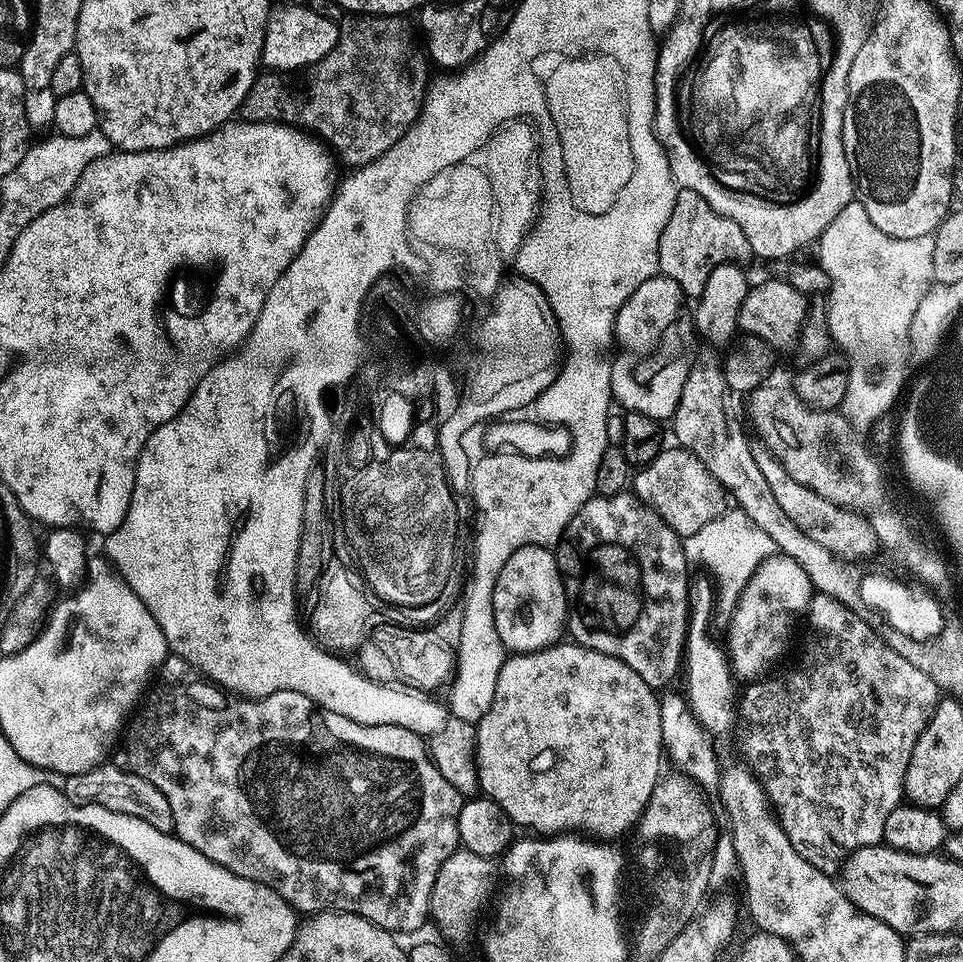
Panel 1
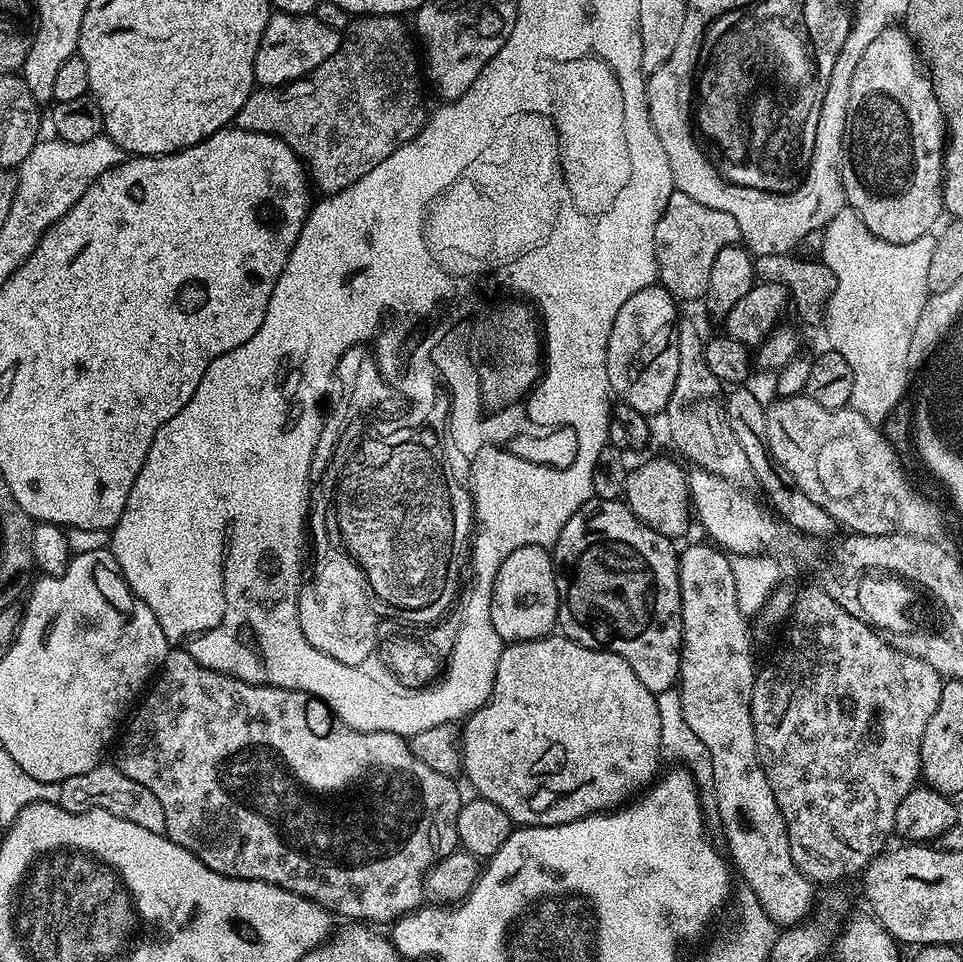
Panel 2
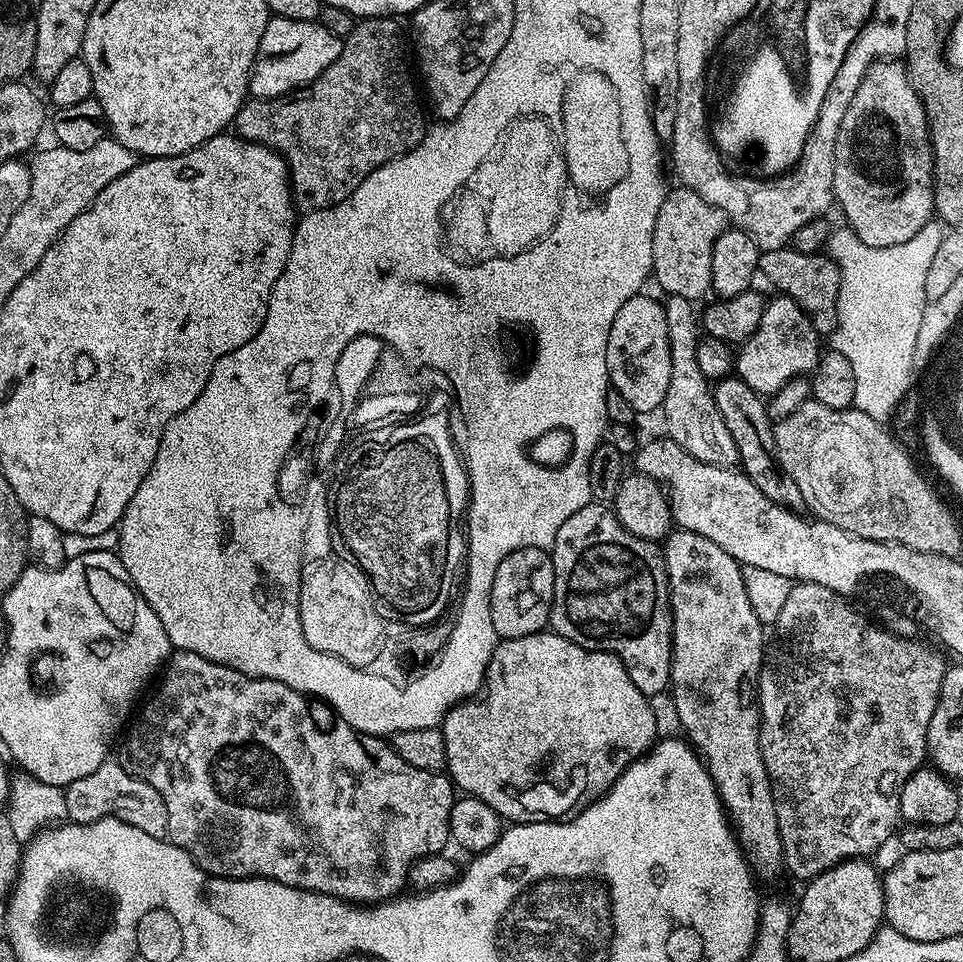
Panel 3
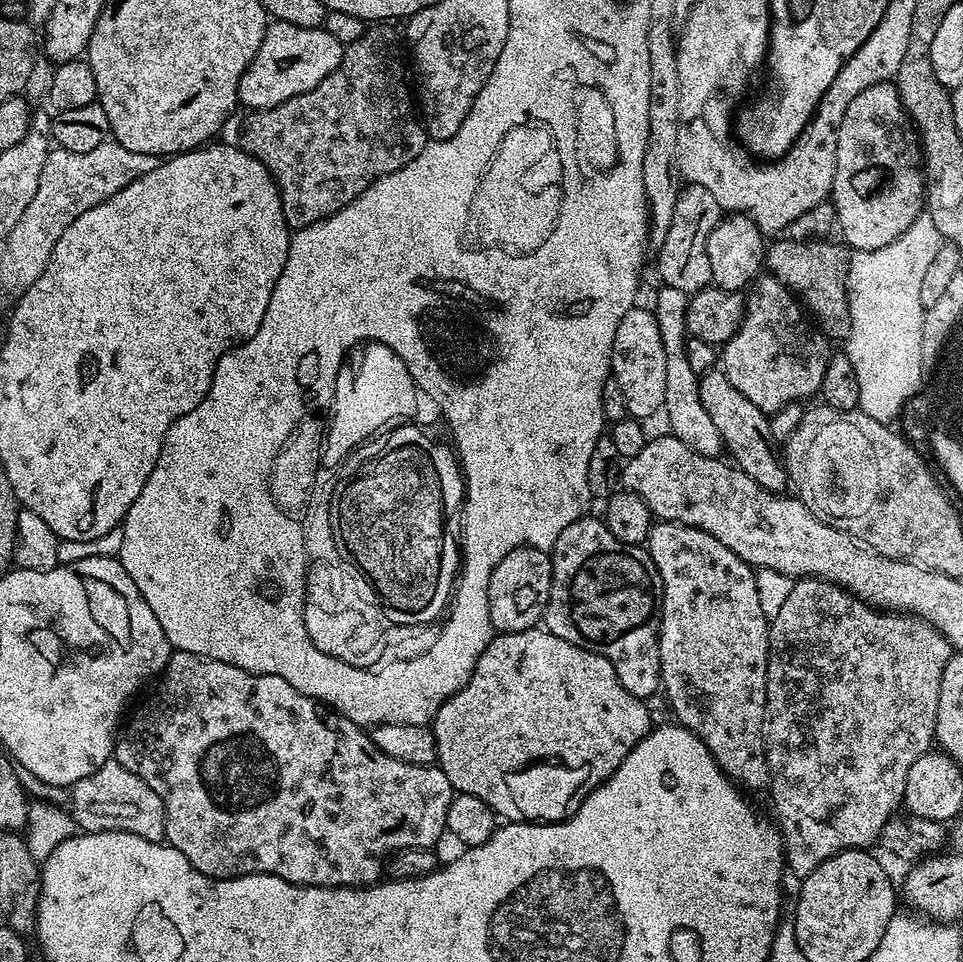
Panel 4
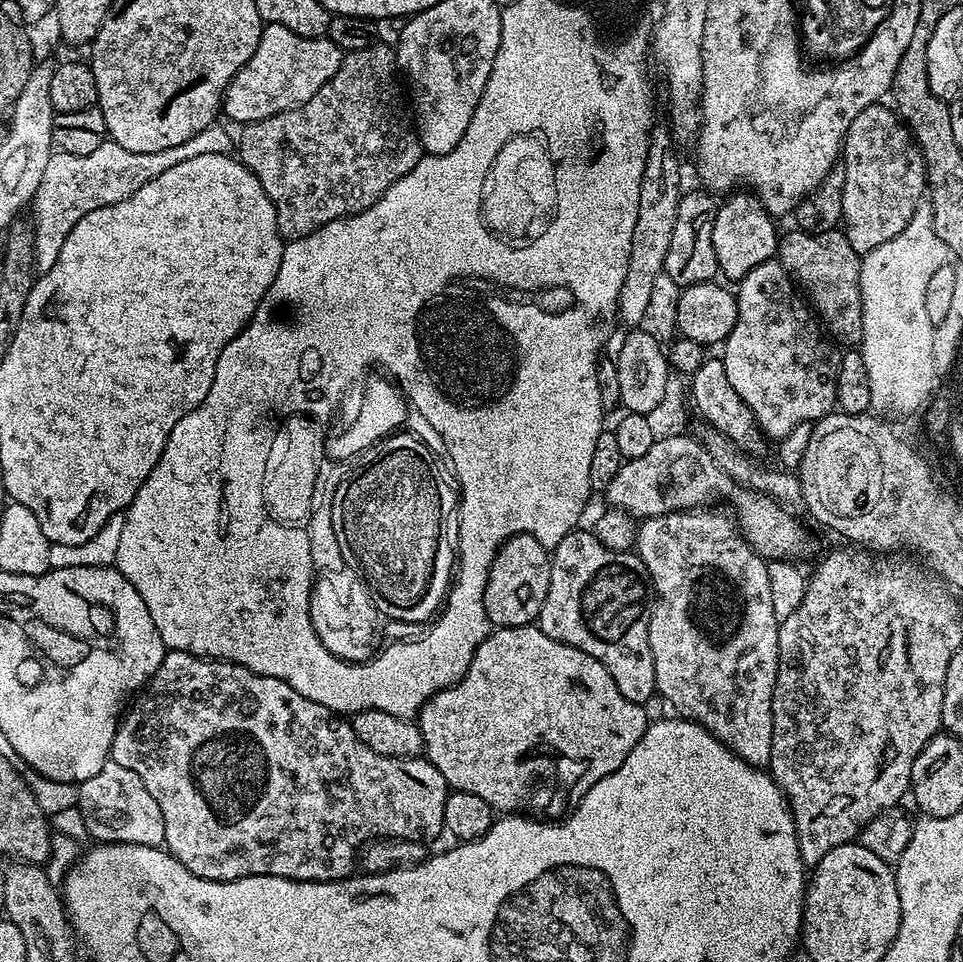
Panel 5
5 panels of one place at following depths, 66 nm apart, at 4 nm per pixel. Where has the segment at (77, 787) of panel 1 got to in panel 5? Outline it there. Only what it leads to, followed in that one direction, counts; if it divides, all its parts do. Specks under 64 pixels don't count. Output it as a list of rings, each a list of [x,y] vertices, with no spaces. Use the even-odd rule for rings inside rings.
[[[111,760],[93,778],[83,781],[79,788],[76,806],[80,809],[86,833],[97,843],[137,844],[159,848],[164,842],[162,810],[154,802],[154,794],[142,786],[142,778],[134,770]]]

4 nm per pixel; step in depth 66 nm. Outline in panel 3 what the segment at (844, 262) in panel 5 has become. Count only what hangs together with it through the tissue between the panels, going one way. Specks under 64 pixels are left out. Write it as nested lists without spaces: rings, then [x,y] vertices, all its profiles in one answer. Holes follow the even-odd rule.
[[[785,246],[778,250],[761,252],[758,272],[776,287],[777,293],[789,296],[791,300],[798,302],[798,306],[808,314],[814,330],[820,333],[821,337],[831,337],[836,331],[840,268],[832,261],[831,256],[820,252],[800,253],[793,246]]]

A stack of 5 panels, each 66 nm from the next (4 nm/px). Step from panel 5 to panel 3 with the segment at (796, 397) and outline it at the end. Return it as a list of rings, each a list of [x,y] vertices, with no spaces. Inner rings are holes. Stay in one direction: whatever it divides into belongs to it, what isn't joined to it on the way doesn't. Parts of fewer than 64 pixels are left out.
[[[776,294],[773,297],[773,300],[769,299],[765,303],[762,322],[758,322],[758,330],[754,330],[754,334],[750,334],[750,338],[739,345],[734,356],[735,375],[744,380],[746,386],[750,386],[765,398],[775,395],[792,379],[807,377],[816,369],[816,364],[822,355],[822,347],[820,348],[822,337],[814,330],[812,321],[808,319],[808,314],[800,309],[798,302],[794,302],[789,296],[783,294]]]

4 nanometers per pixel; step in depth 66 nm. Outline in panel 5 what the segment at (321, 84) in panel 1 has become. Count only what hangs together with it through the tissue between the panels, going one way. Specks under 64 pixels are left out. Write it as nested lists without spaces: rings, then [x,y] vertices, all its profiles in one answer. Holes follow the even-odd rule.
[[[380,43],[347,53],[334,78],[314,98],[239,129],[238,158],[262,182],[262,190],[274,202],[278,230],[285,241],[297,240],[326,222],[343,220],[353,212],[366,210],[398,178],[410,174],[421,158],[420,138],[416,135],[409,105],[408,108],[404,105],[405,93],[398,79],[393,45]]]

